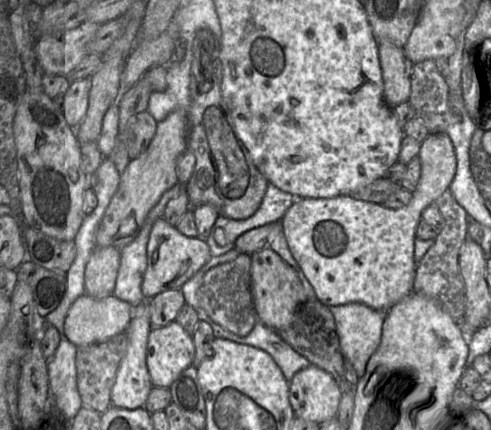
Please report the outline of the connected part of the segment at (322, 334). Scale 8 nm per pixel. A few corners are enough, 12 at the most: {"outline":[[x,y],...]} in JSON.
{"outline":[[317,298],[298,307],[280,338],[328,372],[342,392],[343,373],[334,315]]}

